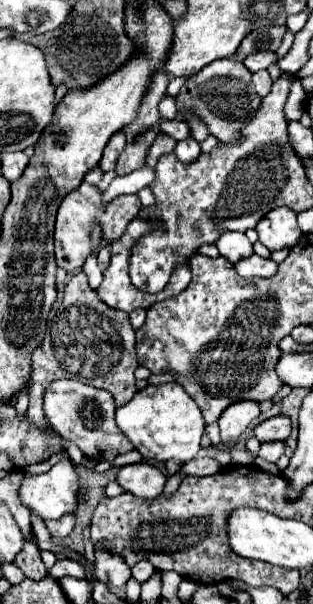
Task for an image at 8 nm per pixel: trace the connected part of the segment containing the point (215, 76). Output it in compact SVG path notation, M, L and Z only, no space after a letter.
M220 59L186 79L176 97L176 107L180 113L192 113L192 117L206 123L210 135L214 135L220 143L232 143L238 139L240 129L254 117L260 107L260 97L254 91L252 73L244 67L244 63L238 63L236 59Z

